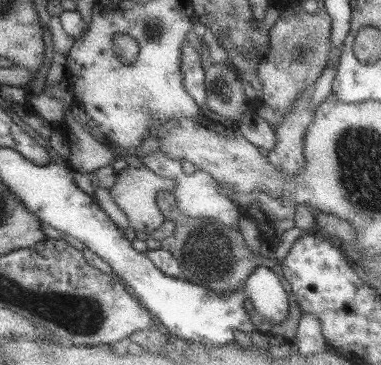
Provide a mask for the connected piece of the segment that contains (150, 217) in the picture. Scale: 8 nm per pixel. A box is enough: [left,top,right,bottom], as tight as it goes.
[109,165,176,236]

